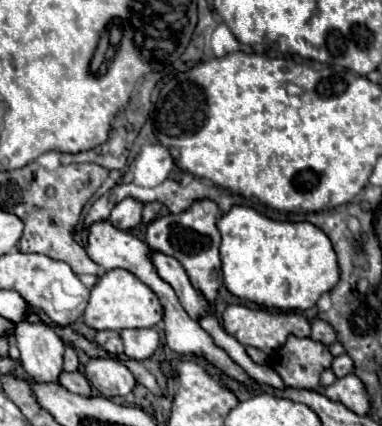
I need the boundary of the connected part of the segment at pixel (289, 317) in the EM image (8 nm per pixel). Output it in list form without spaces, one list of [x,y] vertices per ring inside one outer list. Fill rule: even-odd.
[[[234,304],[234,306],[228,306],[226,312],[224,312],[224,330],[234,336],[240,344],[244,346],[254,346],[266,354],[272,354],[274,350],[278,350],[278,346],[284,346],[286,338],[290,334],[298,336],[298,338],[304,338],[304,336],[310,336],[310,324],[308,320],[298,314],[298,312],[280,312],[280,310],[266,310],[266,308],[248,308],[248,306],[242,306],[242,304]]]

